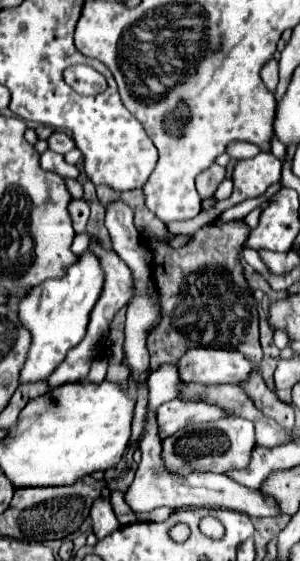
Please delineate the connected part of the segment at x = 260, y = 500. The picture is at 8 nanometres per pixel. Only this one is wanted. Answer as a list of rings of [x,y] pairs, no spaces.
[[[147,406],[147,416],[145,416],[145,428],[141,434],[139,448],[143,452],[141,464],[135,472],[135,480],[125,492],[125,500],[135,512],[147,512],[159,506],[167,508],[183,508],[183,506],[217,506],[217,508],[229,508],[243,512],[251,518],[265,518],[265,516],[281,516],[281,508],[277,498],[265,496],[261,490],[247,488],[235,480],[229,480],[227,476],[205,472],[205,474],[189,474],[189,476],[177,476],[169,474],[159,458],[161,454],[161,442],[159,442],[159,432],[157,432],[157,422],[155,422],[155,412]]]

